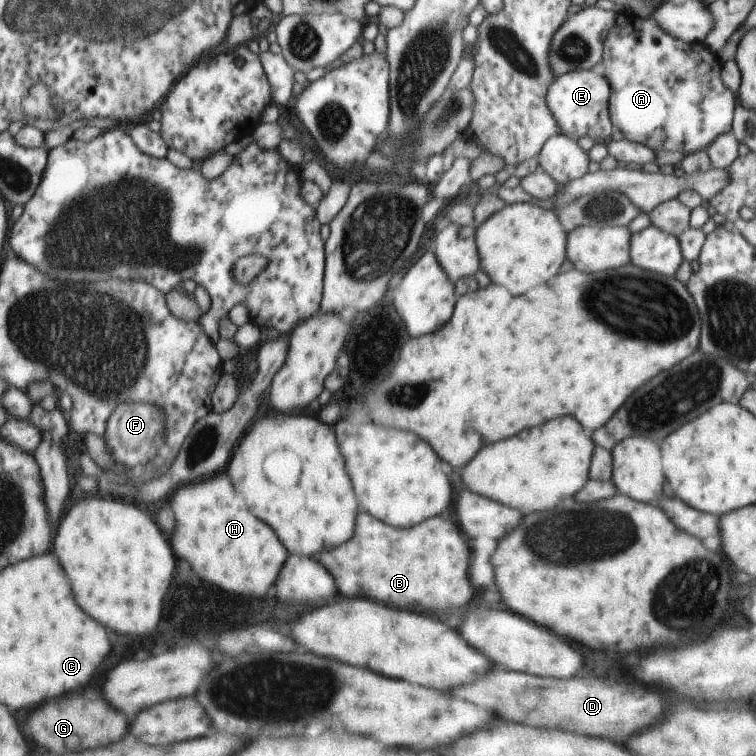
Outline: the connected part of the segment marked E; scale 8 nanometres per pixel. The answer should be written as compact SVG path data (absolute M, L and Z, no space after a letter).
M598 63L586 70L575 70L565 75L556 76L555 82L548 89L548 108L556 117L562 135L572 140L587 136L593 142L608 142L611 137L611 122L608 116L608 99L612 92L607 78Z

